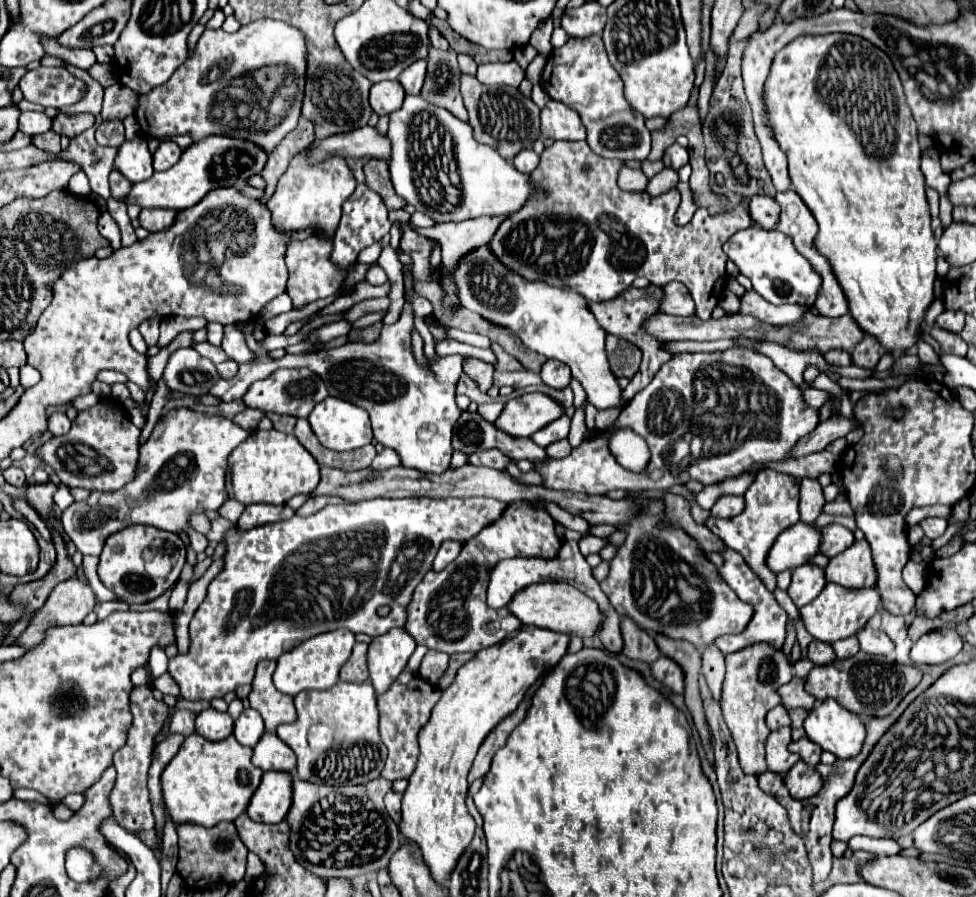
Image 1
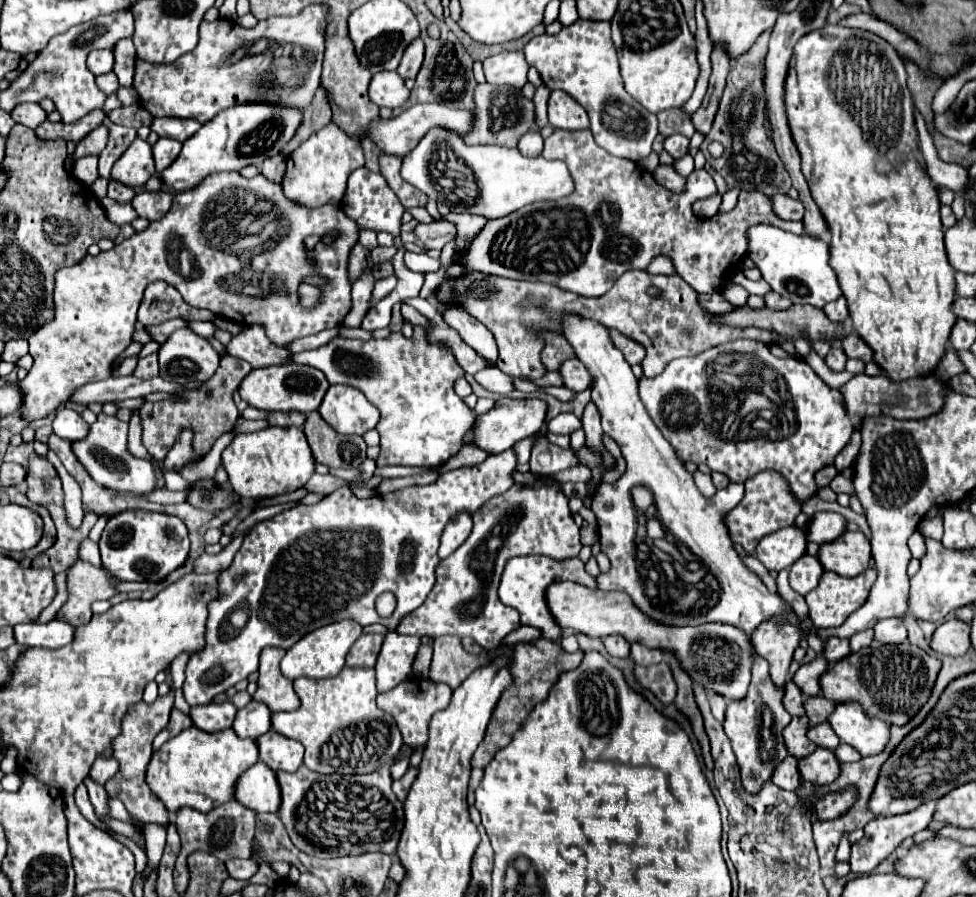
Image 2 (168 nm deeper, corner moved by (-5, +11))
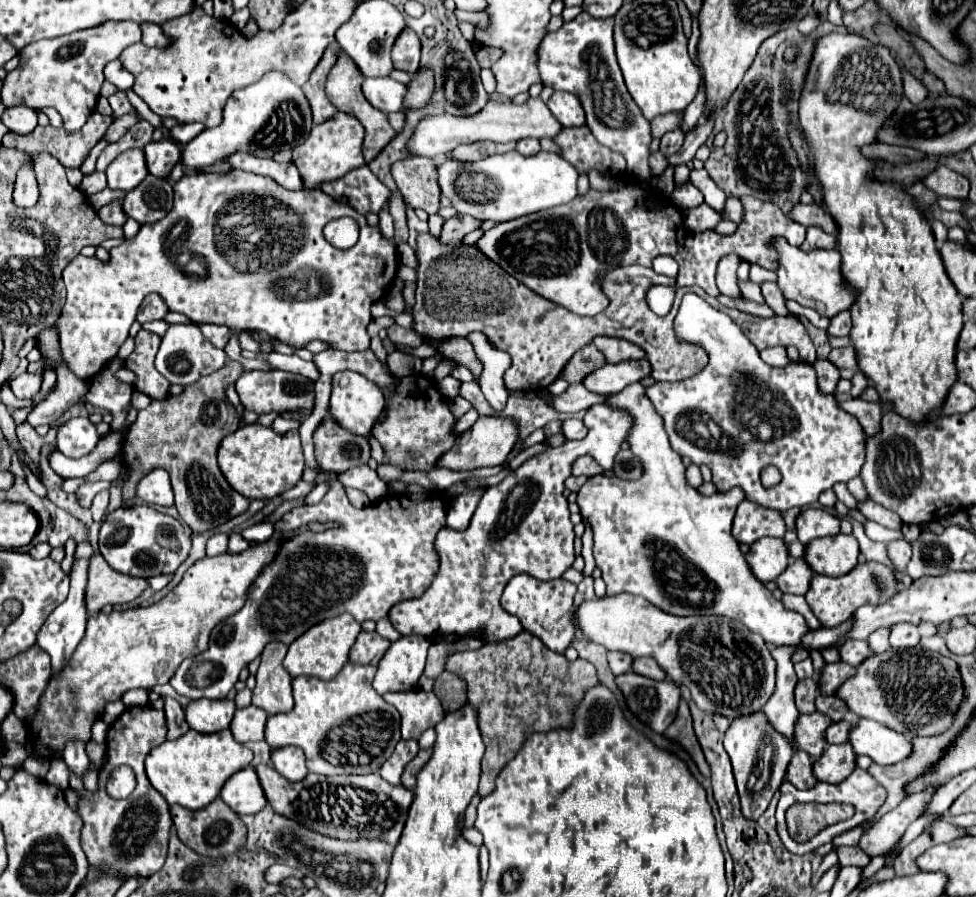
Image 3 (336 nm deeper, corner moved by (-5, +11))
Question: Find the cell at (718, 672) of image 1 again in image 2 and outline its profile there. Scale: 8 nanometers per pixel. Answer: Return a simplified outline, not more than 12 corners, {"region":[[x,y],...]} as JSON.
{"region":[[711,693],[711,713],[723,723],[725,721],[725,701],[721,695]]}

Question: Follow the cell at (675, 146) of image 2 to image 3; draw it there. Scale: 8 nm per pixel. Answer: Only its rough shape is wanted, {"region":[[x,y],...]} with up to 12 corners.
{"region":[[669,131],[661,137],[661,153],[675,155],[683,145],[683,131]]}

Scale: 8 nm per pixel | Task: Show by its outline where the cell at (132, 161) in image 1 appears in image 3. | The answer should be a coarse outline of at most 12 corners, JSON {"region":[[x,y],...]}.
{"region":[[143,149],[119,155],[107,167],[111,189],[131,191],[147,175]]}

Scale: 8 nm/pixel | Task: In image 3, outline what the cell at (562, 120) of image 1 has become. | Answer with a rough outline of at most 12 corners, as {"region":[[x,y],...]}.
{"region":[[555,91],[547,107],[563,127],[585,125],[573,93]]}

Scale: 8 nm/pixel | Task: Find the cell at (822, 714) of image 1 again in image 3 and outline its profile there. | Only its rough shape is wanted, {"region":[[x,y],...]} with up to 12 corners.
{"region":[[871,719],[849,731],[857,755],[879,765],[905,759],[911,741]]}

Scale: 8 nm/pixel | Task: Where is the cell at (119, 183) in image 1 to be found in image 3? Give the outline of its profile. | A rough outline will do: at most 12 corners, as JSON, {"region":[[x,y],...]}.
{"region":[[121,199],[101,207],[99,217],[107,225],[123,225],[127,215]]}

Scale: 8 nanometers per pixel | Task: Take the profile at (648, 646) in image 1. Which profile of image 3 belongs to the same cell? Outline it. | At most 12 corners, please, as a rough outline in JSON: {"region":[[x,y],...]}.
{"region":[[637,657],[633,671],[665,679],[665,671],[651,657]]}

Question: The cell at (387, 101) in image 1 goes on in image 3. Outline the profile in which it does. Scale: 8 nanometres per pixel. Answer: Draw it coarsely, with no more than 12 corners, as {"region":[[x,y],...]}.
{"region":[[391,77],[363,81],[379,111],[403,109],[407,87]]}

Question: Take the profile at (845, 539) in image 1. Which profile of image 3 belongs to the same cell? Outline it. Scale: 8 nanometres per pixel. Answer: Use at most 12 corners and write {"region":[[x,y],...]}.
{"region":[[805,509],[795,531],[811,539],[837,535],[841,519],[823,509]]}

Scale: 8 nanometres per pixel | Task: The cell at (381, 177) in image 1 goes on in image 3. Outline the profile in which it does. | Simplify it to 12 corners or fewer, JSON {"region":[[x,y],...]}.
{"region":[[407,157],[391,165],[405,203],[439,209],[435,163]]}

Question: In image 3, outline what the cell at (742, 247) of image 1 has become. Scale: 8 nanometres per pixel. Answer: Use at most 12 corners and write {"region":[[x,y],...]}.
{"region":[[785,237],[777,285],[787,299],[833,317],[855,297],[837,249],[803,251]]}

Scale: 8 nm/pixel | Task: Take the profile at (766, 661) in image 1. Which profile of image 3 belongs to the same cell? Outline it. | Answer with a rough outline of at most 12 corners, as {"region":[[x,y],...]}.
{"region":[[763,711],[725,731],[741,809],[757,819],[793,749]]}

